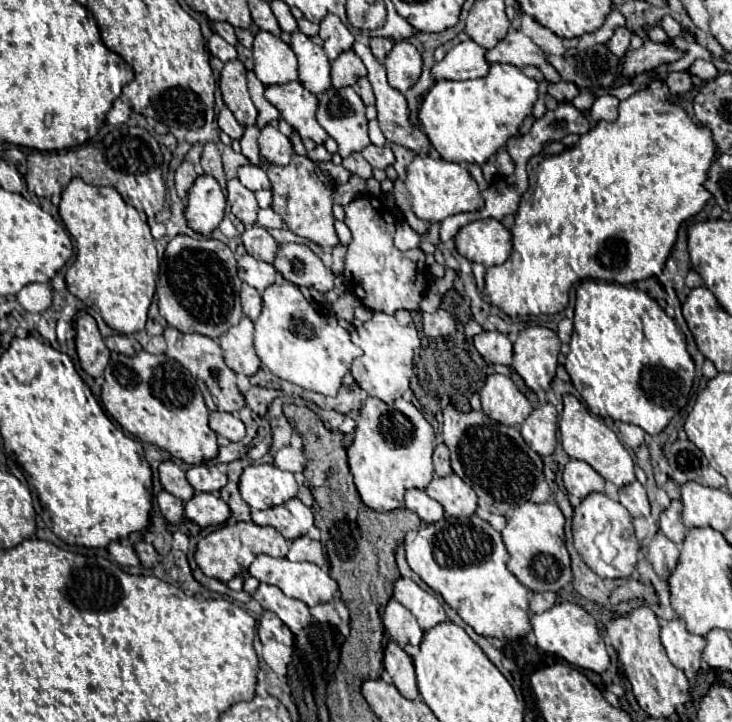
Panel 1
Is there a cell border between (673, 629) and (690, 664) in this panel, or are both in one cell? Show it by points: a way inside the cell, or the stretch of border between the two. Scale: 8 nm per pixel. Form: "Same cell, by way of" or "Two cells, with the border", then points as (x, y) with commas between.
Same cell, by way of (679, 635)

